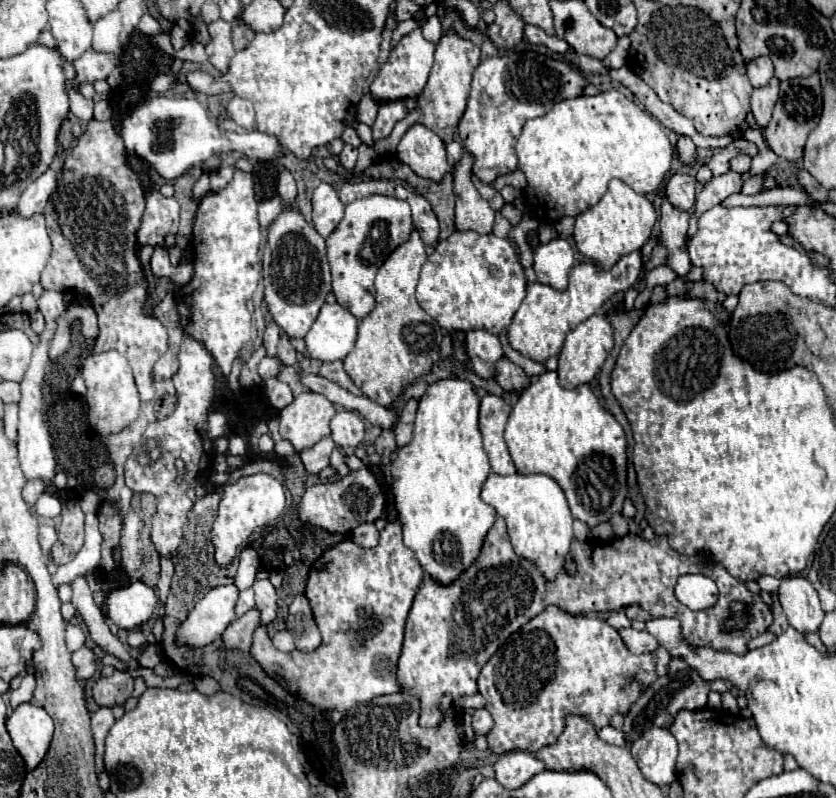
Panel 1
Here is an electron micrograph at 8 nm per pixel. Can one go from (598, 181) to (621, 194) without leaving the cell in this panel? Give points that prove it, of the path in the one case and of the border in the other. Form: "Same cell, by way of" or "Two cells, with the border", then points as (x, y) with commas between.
Two cells, with the border (575, 217), (598, 204), (604, 197), (604, 194), (606, 194), (608, 184), (613, 179), (622, 180), (622, 182), (625, 182), (638, 194), (650, 196)

